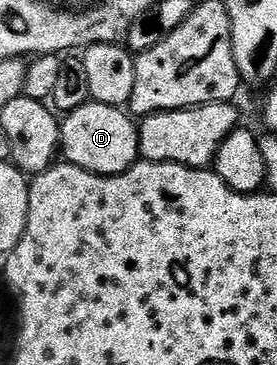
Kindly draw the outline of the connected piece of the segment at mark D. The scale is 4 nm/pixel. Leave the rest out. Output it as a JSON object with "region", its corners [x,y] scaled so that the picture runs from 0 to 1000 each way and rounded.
{"region":[[[332,277],[303,282],[217,329],[217,411],[231,433],[274,458],[336,468],[350,479],[440,479],[462,458],[498,444],[509,422],[495,373],[498,340],[477,332],[484,334],[440,296]]]}

